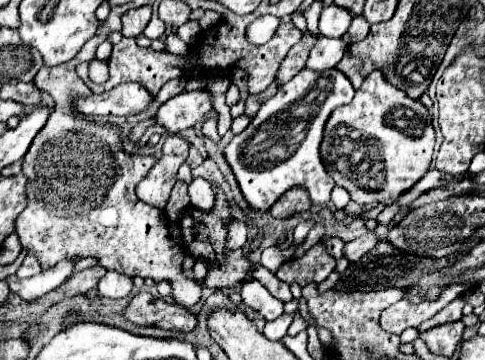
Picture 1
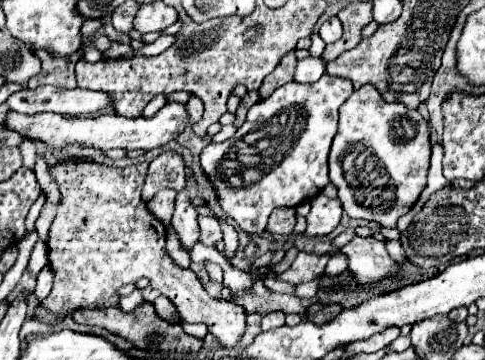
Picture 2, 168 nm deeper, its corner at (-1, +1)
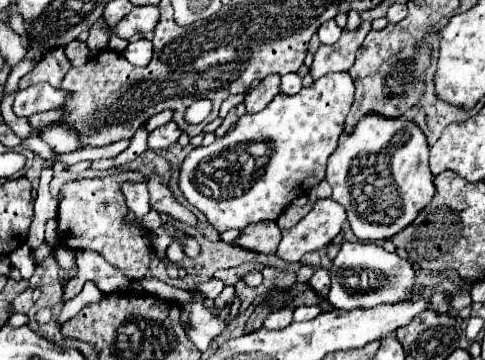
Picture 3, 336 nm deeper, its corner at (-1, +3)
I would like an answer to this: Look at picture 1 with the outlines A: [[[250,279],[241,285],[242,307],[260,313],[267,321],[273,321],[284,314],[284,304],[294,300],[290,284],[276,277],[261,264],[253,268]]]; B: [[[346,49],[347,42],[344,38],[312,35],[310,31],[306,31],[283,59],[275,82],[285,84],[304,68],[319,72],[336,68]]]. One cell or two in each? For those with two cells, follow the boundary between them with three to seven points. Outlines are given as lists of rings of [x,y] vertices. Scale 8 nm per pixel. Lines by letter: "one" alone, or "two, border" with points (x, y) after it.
A: two, border (250, 279), (257, 279), (284, 303)
B: two, border (319, 36), (307, 56), (305, 62), (307, 67)

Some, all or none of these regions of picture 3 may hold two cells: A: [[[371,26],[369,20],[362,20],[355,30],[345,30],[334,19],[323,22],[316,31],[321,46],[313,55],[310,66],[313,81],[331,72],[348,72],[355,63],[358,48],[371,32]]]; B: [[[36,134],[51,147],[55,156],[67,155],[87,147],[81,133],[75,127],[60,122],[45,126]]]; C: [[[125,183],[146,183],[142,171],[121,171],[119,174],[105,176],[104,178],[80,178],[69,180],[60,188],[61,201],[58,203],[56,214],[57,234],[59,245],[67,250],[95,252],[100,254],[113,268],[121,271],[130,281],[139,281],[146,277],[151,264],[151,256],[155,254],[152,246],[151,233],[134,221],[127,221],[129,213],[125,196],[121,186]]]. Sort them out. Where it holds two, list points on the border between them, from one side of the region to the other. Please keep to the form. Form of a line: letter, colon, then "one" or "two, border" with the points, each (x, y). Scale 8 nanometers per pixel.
A: two, border (342, 29), (336, 41), (329, 44), (321, 44)
B: one
C: one

